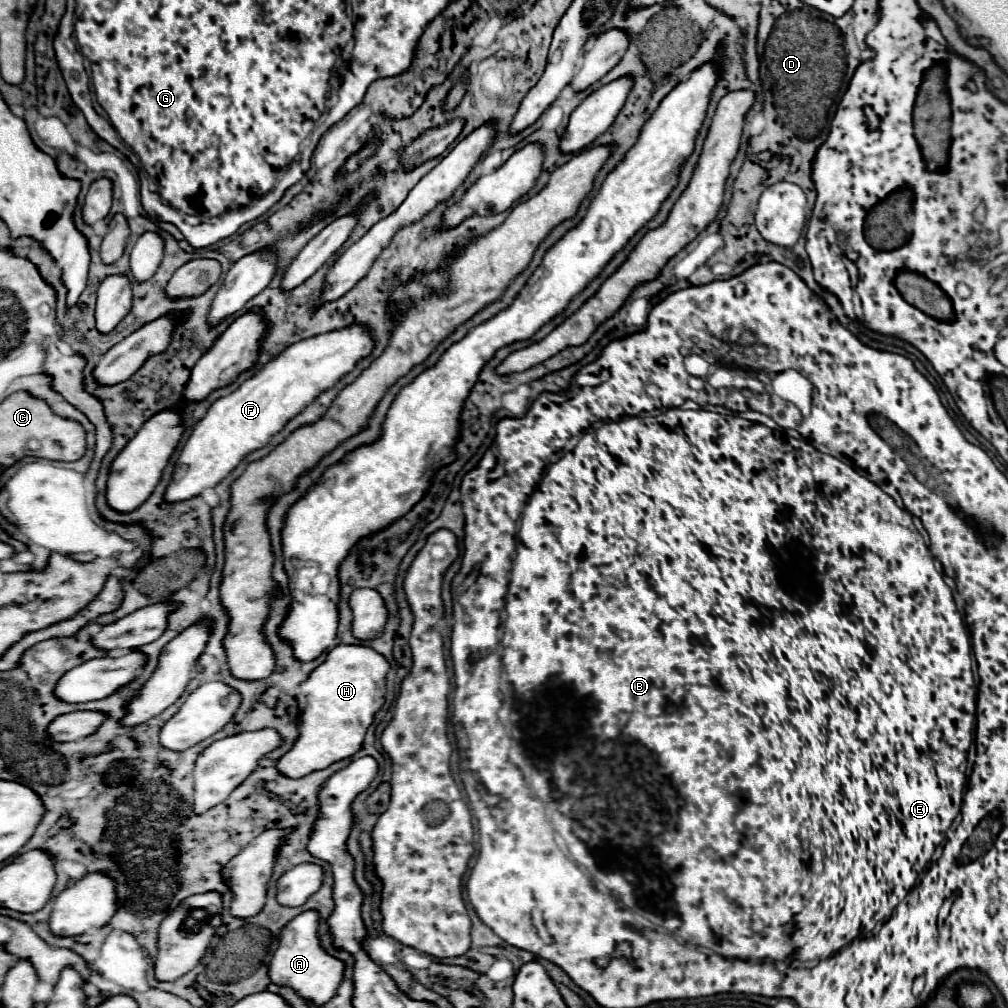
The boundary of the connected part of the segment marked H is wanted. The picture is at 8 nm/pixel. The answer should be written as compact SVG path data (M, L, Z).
M337 645L327 659L299 683L299 735L293 747L277 761L281 775L299 779L311 771L325 769L361 749L365 731L385 701L385 675L389 663L383 655L365 645Z

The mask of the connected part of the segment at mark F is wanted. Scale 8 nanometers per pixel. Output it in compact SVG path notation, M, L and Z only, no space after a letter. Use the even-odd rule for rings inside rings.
M351 325L339 331L303 339L281 351L253 377L249 377L237 391L217 399L193 425L191 435L175 465L171 483L165 491L165 501L189 501L199 497L205 489L215 487L241 463L247 453L261 449L275 433L285 427L289 419L301 413L319 393L331 389L357 365L359 359L367 357L371 349L373 339L369 329L363 325Z

